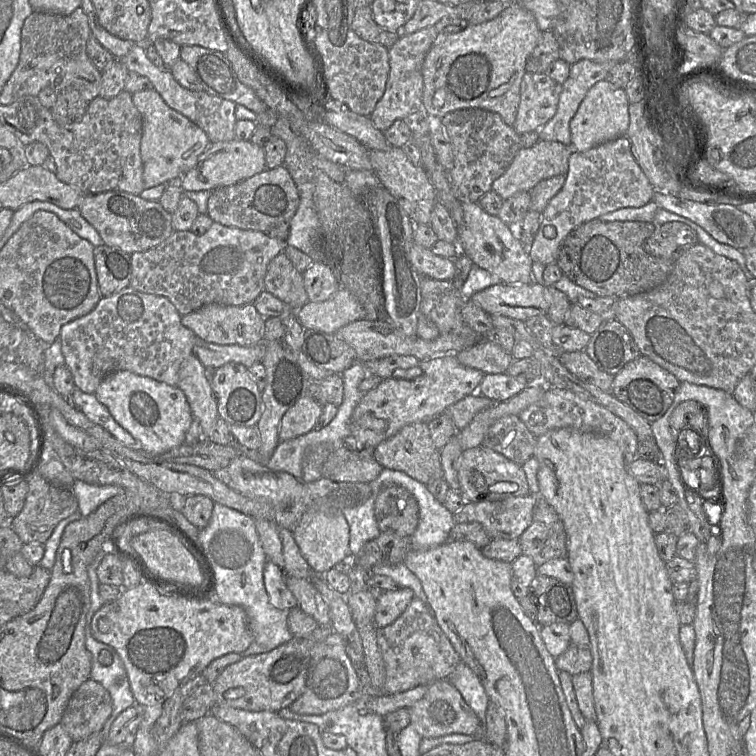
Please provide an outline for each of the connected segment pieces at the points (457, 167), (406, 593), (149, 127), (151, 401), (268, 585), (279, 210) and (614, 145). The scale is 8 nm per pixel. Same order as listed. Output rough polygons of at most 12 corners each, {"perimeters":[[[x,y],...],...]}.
{"perimeters":[[[455,110],[434,122],[452,145],[460,202],[478,203],[520,136],[499,114]],[[410,588],[384,591],[376,600],[378,629],[393,623],[414,598]],[[155,89],[133,93],[145,188],[194,168],[211,144]],[[130,371],[94,395],[145,455],[183,444],[193,421],[178,386]],[[270,560],[263,581],[275,608],[290,610],[296,598],[286,585],[286,575]],[[284,166],[215,189],[213,222],[266,232],[299,191]],[[626,135],[574,151],[529,255],[545,266],[579,225],[654,186]]]}

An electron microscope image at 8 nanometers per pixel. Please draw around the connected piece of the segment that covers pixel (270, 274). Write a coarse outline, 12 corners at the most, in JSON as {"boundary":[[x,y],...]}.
{"boundary":[[283,252],[264,290],[294,310],[308,302],[303,274]]}

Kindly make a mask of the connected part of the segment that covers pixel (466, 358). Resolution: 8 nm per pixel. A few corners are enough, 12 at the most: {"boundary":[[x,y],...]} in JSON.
{"boundary":[[486,339],[457,352],[463,366],[506,373],[511,353]]}

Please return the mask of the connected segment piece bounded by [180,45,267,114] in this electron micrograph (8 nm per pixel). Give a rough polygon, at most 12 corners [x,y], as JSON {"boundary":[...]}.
{"boundary":[[181,46],[180,59],[206,93],[267,109],[238,79],[225,53]]}

